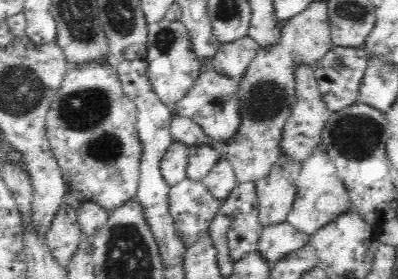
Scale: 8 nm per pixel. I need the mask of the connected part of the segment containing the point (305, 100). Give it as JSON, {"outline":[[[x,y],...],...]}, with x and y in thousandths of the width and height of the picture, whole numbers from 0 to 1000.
{"outline":[[[766,229],[744,237],[739,276],[746,366],[736,394],[731,394],[726,430],[714,452],[706,527],[709,541],[726,559],[726,570],[761,581],[802,527],[809,527],[809,480],[829,416],[789,269],[789,240]]]}

